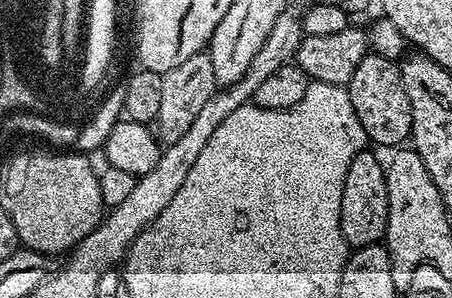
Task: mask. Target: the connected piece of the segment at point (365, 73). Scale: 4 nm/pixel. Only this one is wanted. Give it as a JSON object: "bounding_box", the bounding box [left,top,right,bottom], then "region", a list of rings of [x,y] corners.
{"bounding_box":[347,51,413,147],"region":[[[372,51],[366,53],[363,63],[355,67],[355,75],[351,75],[347,88],[351,95],[351,107],[355,107],[355,115],[359,115],[359,123],[363,123],[363,131],[372,144],[374,141],[377,145],[401,147],[410,140],[413,131],[411,99],[407,99],[407,91],[403,91],[398,62]]]}

